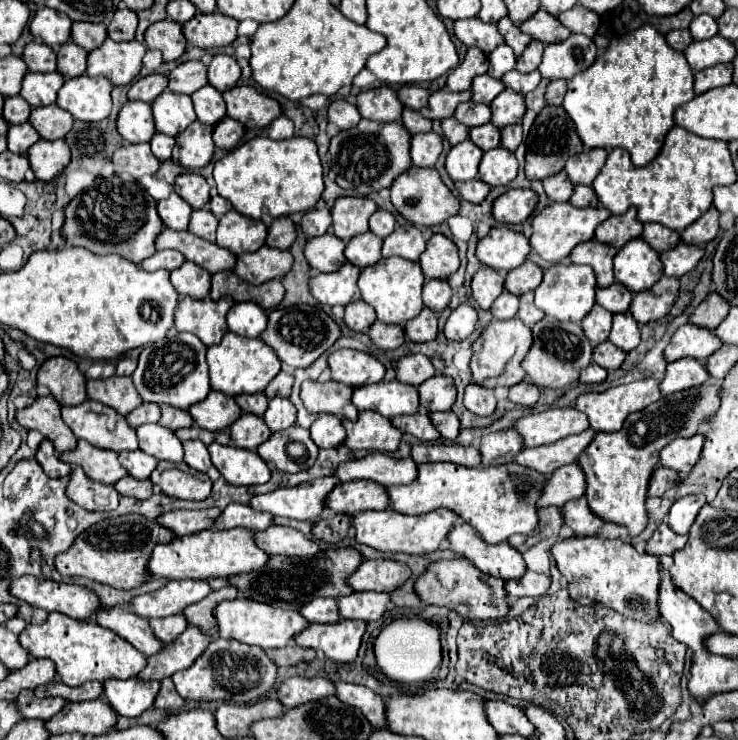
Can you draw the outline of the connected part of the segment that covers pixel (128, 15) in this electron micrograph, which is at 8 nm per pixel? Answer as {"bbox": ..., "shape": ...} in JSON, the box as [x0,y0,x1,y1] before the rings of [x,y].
{"bbox":[107,8,137,40],"shape":[[[127,8],[117,10],[111,24],[107,26],[107,34],[113,40],[133,40],[135,30],[137,30],[137,14]]]}

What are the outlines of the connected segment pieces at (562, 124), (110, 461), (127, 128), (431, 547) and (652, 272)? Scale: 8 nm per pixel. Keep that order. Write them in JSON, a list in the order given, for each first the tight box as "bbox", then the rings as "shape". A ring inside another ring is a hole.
[{"bbox":[525,106,583,180],"shape":[[[545,106],[539,116],[535,118],[531,132],[527,136],[527,156],[525,156],[525,176],[529,180],[543,180],[549,178],[565,168],[569,156],[583,152],[583,144],[575,134],[573,122],[569,120],[567,112],[561,106]]]},{"bbox":[59,440,127,484],"shape":[[[79,440],[77,448],[71,452],[59,454],[59,458],[71,466],[81,466],[83,472],[101,484],[115,484],[127,476],[127,470],[117,462],[117,454],[111,450],[101,450],[89,446],[89,442]]]},{"bbox":[117,102,155,144],"shape":[[[127,102],[117,116],[119,136],[131,144],[149,142],[155,134],[151,104],[145,102]]]},{"bbox":[353,510,461,554],"shape":[[[381,510],[381,512],[361,512],[353,516],[353,526],[355,526],[355,540],[361,544],[367,544],[375,550],[381,552],[407,552],[407,554],[429,554],[441,548],[441,542],[447,538],[451,532],[451,526],[459,522],[461,518],[457,514],[451,514],[451,510],[433,510],[421,516],[407,516],[399,514],[397,510]]]},{"bbox":[613,238,663,294],"shape":[[[635,238],[617,252],[613,272],[617,282],[627,286],[633,294],[639,294],[649,290],[663,276],[663,264],[647,242]]]}]

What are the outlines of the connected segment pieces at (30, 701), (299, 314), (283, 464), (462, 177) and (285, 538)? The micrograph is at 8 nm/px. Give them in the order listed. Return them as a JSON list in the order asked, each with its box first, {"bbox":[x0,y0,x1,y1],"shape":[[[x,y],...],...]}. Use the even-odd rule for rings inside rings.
[{"bbox":[17,690,65,720],"shape":[[[23,690],[23,694],[17,698],[17,706],[25,718],[49,720],[65,706],[65,698],[37,698],[33,690]]]},{"bbox":[261,304,339,368],"shape":[[[299,304],[283,310],[273,310],[269,314],[269,326],[261,334],[263,342],[275,350],[281,362],[293,366],[293,368],[307,368],[311,366],[325,350],[333,346],[333,342],[339,338],[339,326],[319,308],[309,304]]]},{"bbox":[257,426,317,472],"shape":[[[291,426],[287,430],[271,434],[271,438],[257,448],[257,454],[265,462],[275,464],[283,472],[303,472],[313,466],[313,462],[317,458],[317,446],[311,440],[309,430],[299,428],[299,426]],[[293,442],[301,444],[303,454],[293,456],[289,452],[289,444],[293,444]]]},{"bbox":[445,140,483,182],"shape":[[[463,140],[461,144],[453,146],[447,154],[445,168],[453,182],[473,180],[477,176],[477,166],[481,162],[483,150],[477,148],[471,140]]]},{"bbox":[255,524,319,558],"shape":[[[275,524],[263,532],[255,532],[255,542],[267,554],[311,558],[319,552],[319,546],[307,536],[299,534],[299,530],[287,526],[275,526]]]}]

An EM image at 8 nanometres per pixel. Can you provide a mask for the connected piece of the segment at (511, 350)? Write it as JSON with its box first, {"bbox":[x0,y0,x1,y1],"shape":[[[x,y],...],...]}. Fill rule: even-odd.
{"bbox":[471,318,531,388],"shape":[[[511,318],[503,322],[493,320],[483,330],[483,334],[473,342],[473,358],[471,358],[473,380],[485,388],[513,386],[525,376],[521,368],[521,360],[525,358],[529,346],[531,346],[531,330],[519,318]]]}

